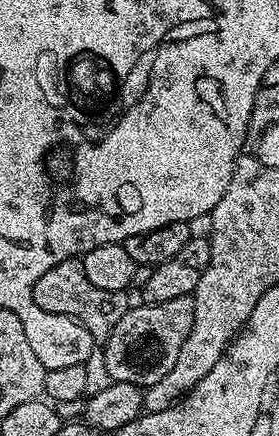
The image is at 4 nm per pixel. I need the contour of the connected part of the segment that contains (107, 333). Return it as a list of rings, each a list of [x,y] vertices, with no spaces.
[[[68,258],[55,268],[47,268],[39,280],[33,285],[33,300],[45,316],[68,318],[82,327],[86,335],[94,338],[94,343],[104,344],[111,336],[115,324],[123,320],[123,316],[131,308],[130,295],[126,291],[103,292],[103,288],[95,288],[91,280],[87,280],[87,272],[83,272],[83,264],[77,258]]]

